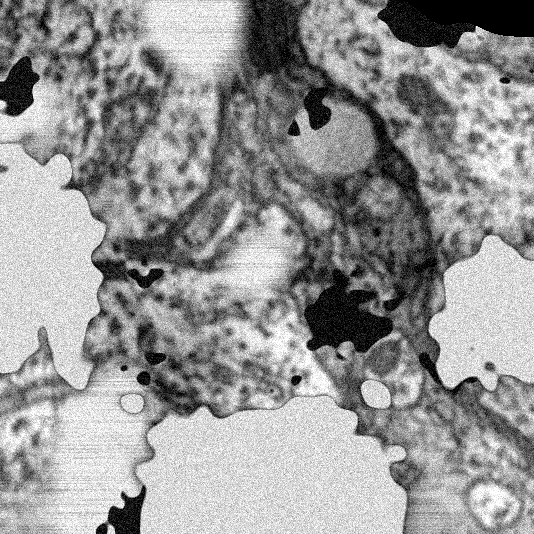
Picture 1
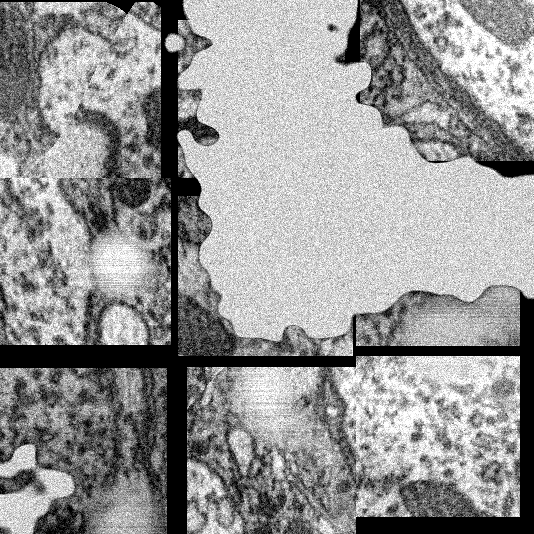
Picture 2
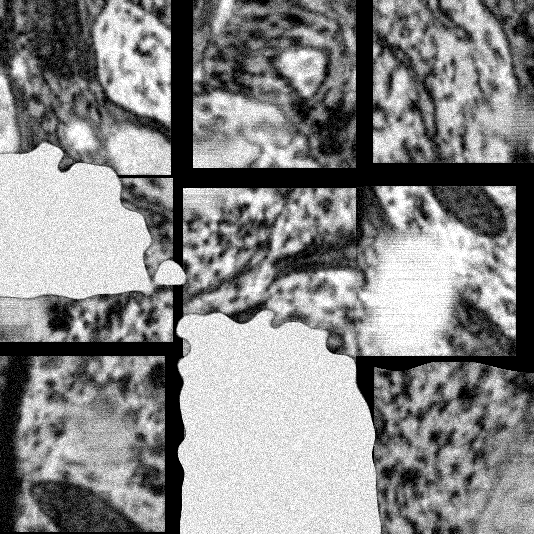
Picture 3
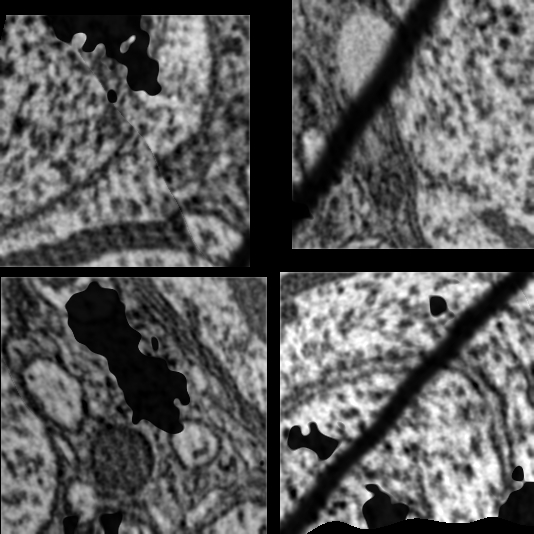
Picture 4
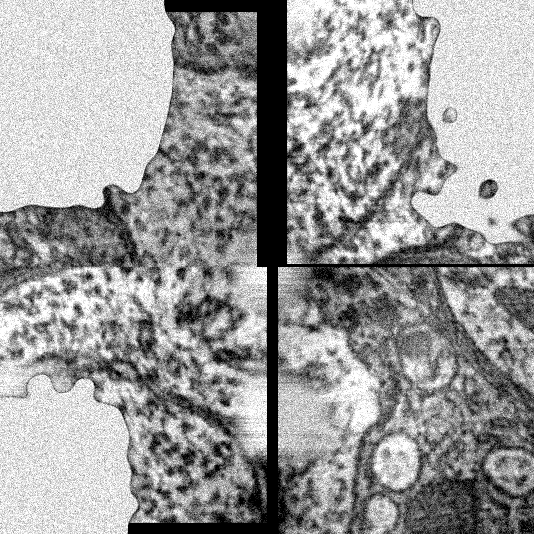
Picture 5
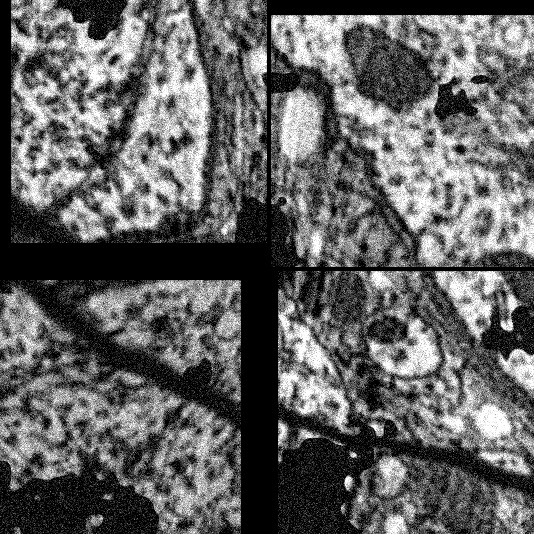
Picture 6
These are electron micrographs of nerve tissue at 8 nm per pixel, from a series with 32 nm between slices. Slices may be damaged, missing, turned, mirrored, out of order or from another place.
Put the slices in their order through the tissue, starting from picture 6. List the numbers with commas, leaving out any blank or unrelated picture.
6, 3, 2, 5, 1, 4

